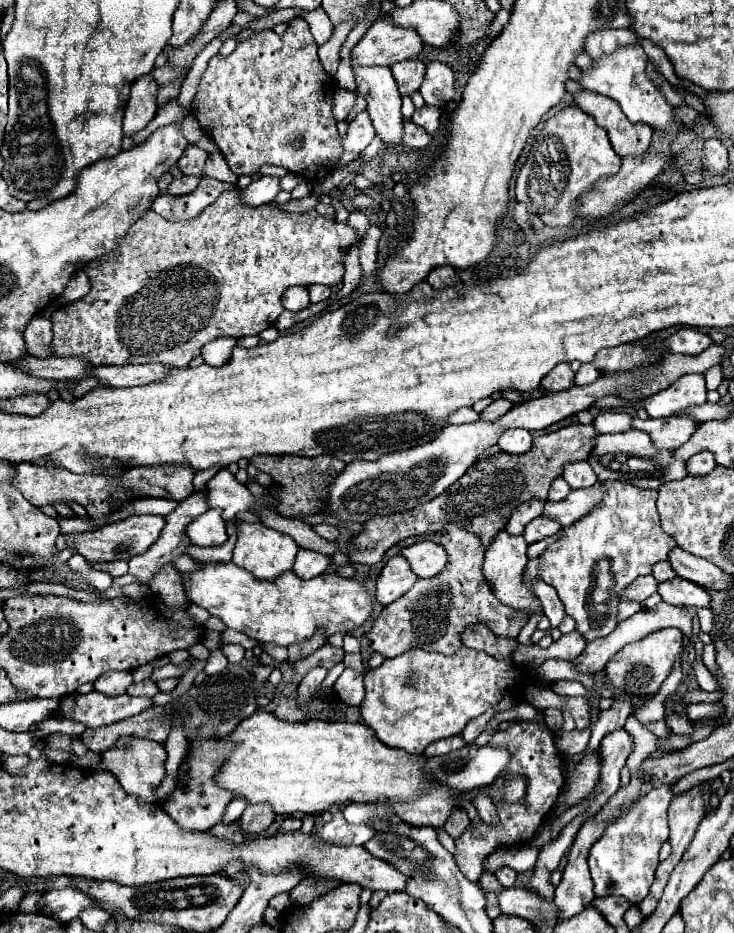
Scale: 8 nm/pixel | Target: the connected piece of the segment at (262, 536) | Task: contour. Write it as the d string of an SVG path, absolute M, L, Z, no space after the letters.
M241 523L237 545L233 551L233 563L237 567L247 569L253 577L257 577L261 581L275 581L281 573L293 569L297 551L299 551L299 547L293 541L293 537L289 537L281 531L273 531L271 527L265 527L263 523Z

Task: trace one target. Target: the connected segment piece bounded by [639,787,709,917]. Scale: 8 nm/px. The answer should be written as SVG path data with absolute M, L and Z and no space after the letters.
M693 787L691 791L681 793L679 797L675 797L675 799L671 801L671 807L669 807L669 831L671 831L671 835L669 835L669 843L671 843L673 851L671 851L671 855L669 855L665 861L661 861L661 863L659 863L657 873L655 873L655 883L651 885L649 895L647 895L647 897L639 903L639 909L641 909L641 913L643 913L643 917L647 917L647 915L651 915L651 913L655 911L657 901L661 899L661 893L663 893L663 889L665 889L665 885L667 885L667 881L669 881L669 877L671 877L673 869L675 869L675 865L681 861L681 857L683 857L685 849L691 845L693 835L695 835L695 831L697 831L697 825L699 825L699 823L701 823L701 819L707 815L707 809L709 809L709 805L705 805L705 803L703 803L699 787Z

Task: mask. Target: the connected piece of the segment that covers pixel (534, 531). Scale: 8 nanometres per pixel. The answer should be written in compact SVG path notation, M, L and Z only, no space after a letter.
M537 517L533 521L527 523L525 531L523 531L523 537L527 543L537 543L545 537L551 537L559 531L561 527L555 523L555 521L549 521L549 517Z

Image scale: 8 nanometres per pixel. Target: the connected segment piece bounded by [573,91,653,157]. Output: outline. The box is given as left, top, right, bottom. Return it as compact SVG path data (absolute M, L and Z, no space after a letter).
M581 91L573 95L573 101L577 107L581 107L585 113L593 115L595 121L607 129L607 135L611 139L613 149L623 157L631 153L643 153L651 145L653 129L645 123L631 123L623 113L617 101L593 93L593 91Z

